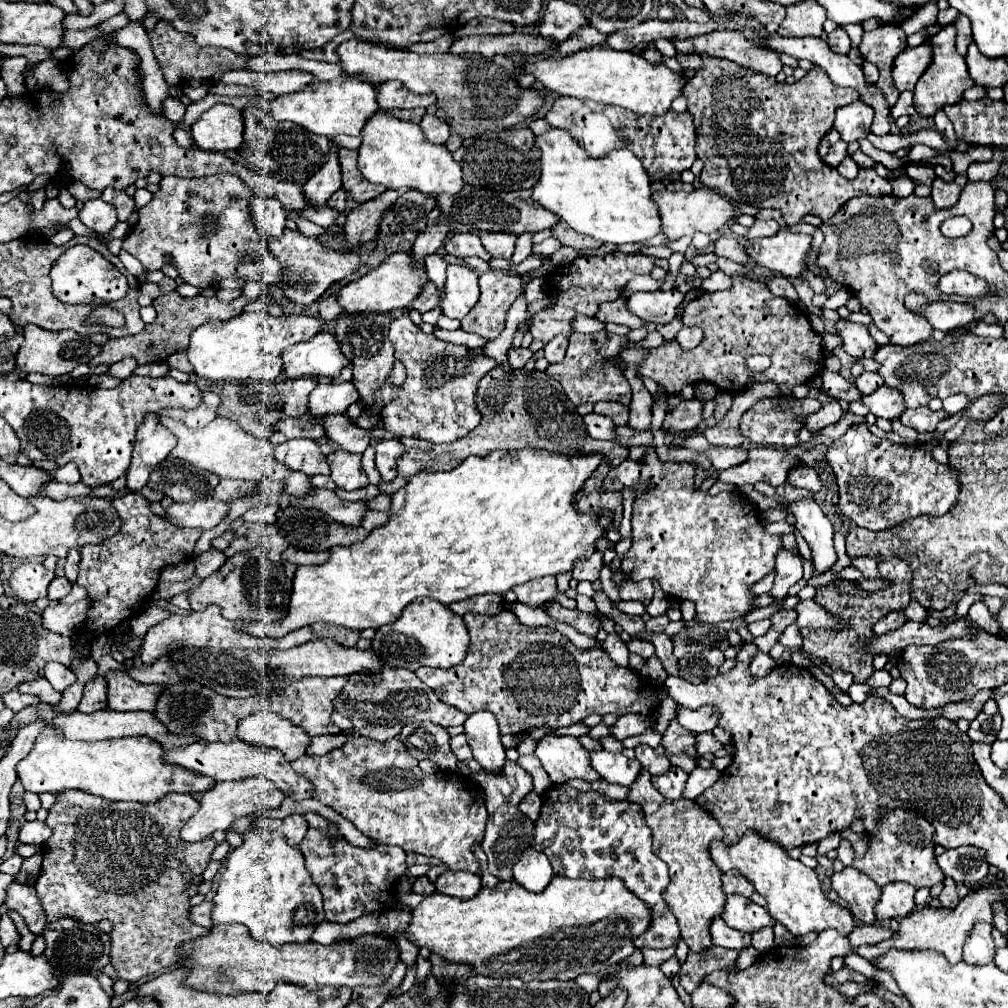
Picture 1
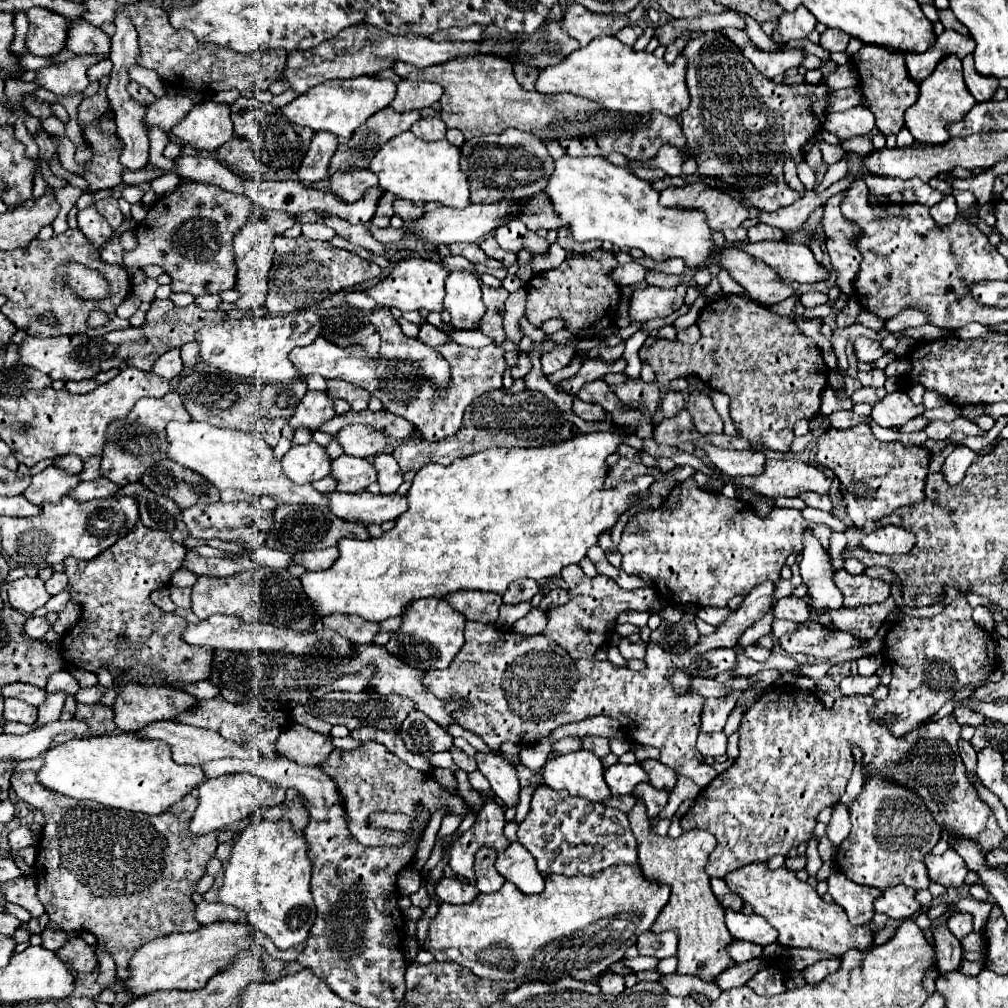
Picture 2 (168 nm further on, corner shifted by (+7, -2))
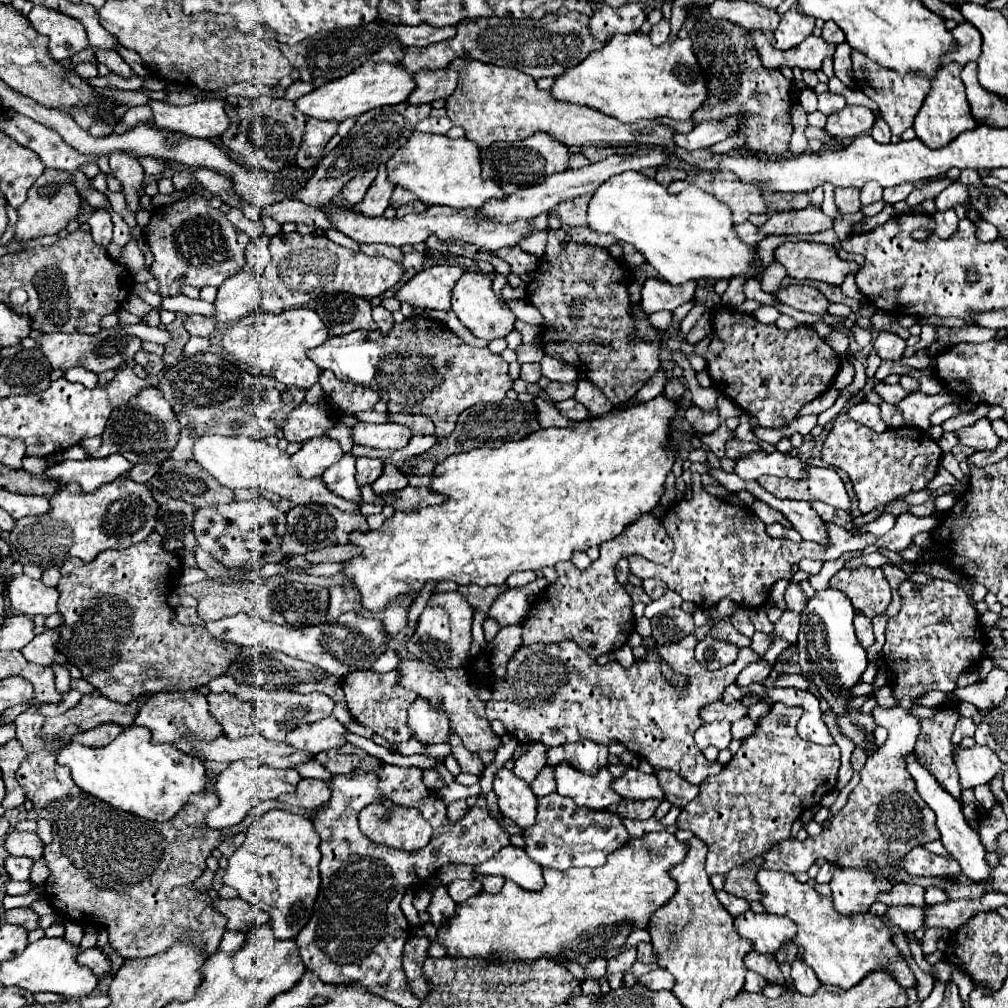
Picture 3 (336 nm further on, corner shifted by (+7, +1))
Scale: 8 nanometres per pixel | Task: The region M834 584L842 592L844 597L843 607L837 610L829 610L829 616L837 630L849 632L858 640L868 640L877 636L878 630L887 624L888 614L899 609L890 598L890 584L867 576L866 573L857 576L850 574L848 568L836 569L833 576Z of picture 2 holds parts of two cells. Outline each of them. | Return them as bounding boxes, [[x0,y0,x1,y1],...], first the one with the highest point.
[[833,567,891,608],[829,598,899,640]]

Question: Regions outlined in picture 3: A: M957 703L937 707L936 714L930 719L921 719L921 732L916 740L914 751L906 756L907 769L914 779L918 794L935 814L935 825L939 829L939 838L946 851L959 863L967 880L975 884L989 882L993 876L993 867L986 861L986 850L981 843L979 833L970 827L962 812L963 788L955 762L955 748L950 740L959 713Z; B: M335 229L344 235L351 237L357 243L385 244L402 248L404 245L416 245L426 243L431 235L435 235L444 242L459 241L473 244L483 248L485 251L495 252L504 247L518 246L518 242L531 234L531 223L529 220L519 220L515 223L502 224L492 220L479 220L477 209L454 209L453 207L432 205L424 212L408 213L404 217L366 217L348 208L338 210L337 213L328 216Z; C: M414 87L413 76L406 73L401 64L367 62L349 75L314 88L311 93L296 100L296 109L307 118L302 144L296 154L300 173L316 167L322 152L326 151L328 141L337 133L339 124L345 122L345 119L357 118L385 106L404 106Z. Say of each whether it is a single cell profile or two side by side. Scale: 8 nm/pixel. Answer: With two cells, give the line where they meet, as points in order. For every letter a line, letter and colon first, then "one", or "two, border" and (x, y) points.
A: two, border (913, 752), (914, 758), (960, 804)
B: one
C: two, border (307, 118), (313, 117), (320, 120), (334, 121), (338, 124)

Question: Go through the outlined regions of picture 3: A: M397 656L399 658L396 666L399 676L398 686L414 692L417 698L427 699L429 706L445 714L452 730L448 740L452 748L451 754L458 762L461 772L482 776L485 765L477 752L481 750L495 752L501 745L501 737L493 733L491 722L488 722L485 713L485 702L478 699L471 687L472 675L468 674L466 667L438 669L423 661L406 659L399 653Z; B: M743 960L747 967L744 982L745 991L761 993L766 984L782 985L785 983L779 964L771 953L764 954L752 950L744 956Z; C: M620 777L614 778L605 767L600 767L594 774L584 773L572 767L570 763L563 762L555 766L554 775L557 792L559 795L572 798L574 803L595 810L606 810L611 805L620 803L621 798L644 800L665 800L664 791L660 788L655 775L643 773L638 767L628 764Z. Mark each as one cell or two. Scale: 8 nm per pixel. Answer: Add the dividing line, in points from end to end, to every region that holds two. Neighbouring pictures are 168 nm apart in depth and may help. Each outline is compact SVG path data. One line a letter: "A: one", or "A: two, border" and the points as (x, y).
A: two, border (452, 730), (468, 750), (476, 753)
B: two, border (747, 969), (757, 971), (769, 983)
C: two, border (615, 778), (610, 783), (610, 786), (621, 797)

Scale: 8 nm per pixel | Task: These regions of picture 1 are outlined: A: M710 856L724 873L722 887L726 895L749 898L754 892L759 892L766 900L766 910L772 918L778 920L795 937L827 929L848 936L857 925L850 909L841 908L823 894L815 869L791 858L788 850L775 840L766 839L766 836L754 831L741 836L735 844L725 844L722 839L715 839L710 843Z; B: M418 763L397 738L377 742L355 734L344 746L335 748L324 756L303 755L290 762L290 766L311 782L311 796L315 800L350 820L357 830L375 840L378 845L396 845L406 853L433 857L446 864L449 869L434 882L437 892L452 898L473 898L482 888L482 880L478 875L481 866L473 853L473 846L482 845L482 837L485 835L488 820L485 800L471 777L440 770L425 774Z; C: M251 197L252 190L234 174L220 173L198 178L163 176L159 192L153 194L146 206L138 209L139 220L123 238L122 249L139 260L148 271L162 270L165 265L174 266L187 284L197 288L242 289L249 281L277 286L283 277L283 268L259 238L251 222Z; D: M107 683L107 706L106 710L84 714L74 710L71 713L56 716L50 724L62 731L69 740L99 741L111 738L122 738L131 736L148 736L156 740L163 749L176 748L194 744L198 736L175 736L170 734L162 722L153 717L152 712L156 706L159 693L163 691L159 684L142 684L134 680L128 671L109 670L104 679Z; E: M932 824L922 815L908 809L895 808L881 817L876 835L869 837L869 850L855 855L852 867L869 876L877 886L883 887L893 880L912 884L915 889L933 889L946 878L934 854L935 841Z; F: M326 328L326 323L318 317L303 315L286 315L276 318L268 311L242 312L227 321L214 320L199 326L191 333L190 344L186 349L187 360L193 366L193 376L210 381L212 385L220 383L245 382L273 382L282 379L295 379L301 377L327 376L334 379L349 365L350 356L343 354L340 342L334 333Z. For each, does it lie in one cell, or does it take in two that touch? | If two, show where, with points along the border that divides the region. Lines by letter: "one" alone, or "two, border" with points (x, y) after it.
A: two, border (724, 873), (727, 870), (735, 870), (747, 878), (753, 884), (756, 891)
B: two, border (448, 870), (467, 870), (477, 874)
C: one
D: two, border (106, 709), (117, 711), (144, 710), (151, 713)
E: one
F: two, border (325, 329), (319, 330), (310, 338), (289, 345), (281, 353), (280, 377)

